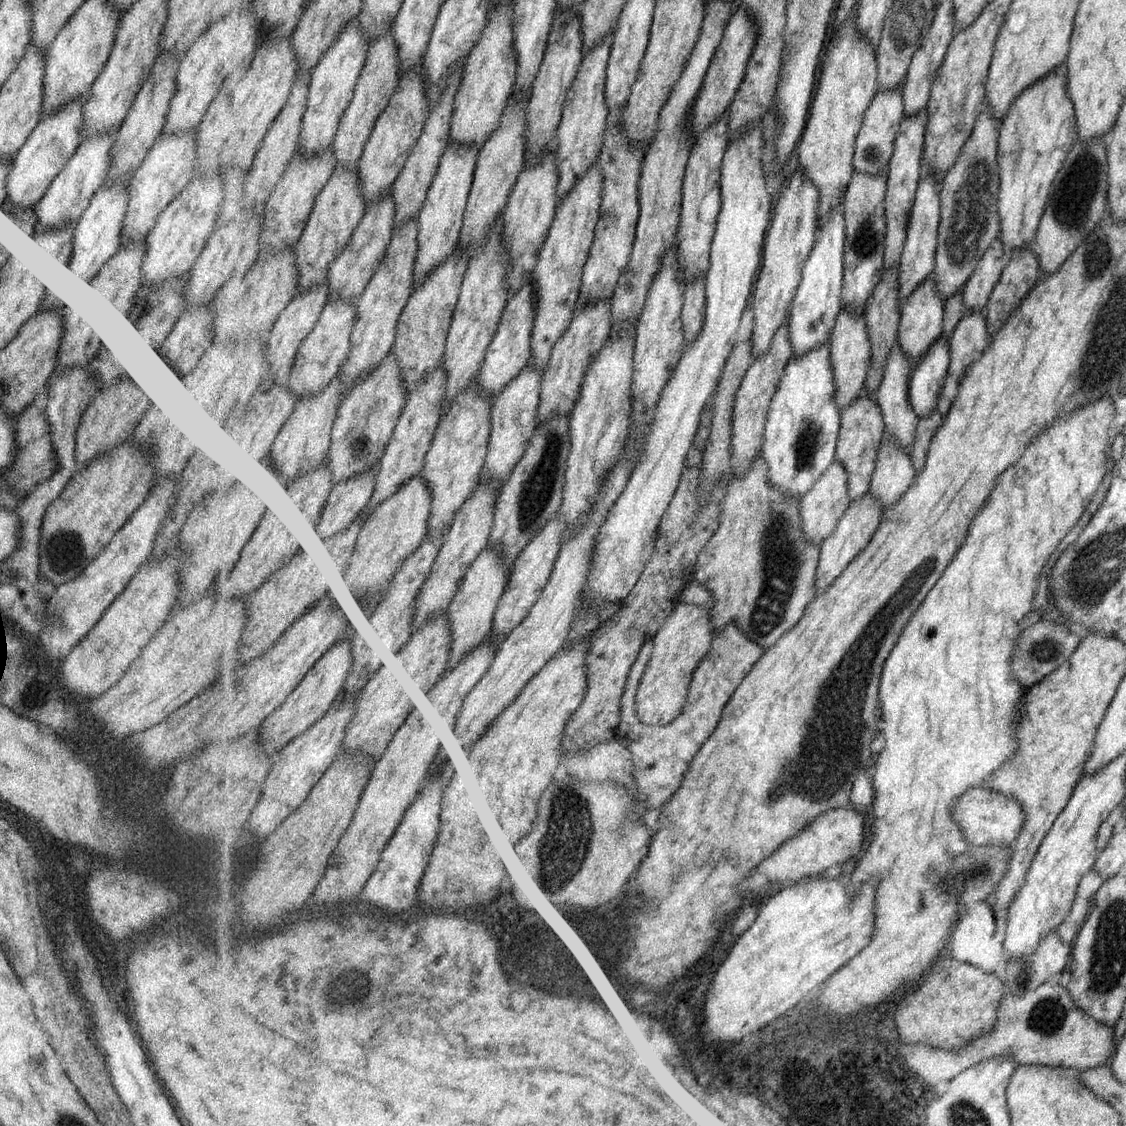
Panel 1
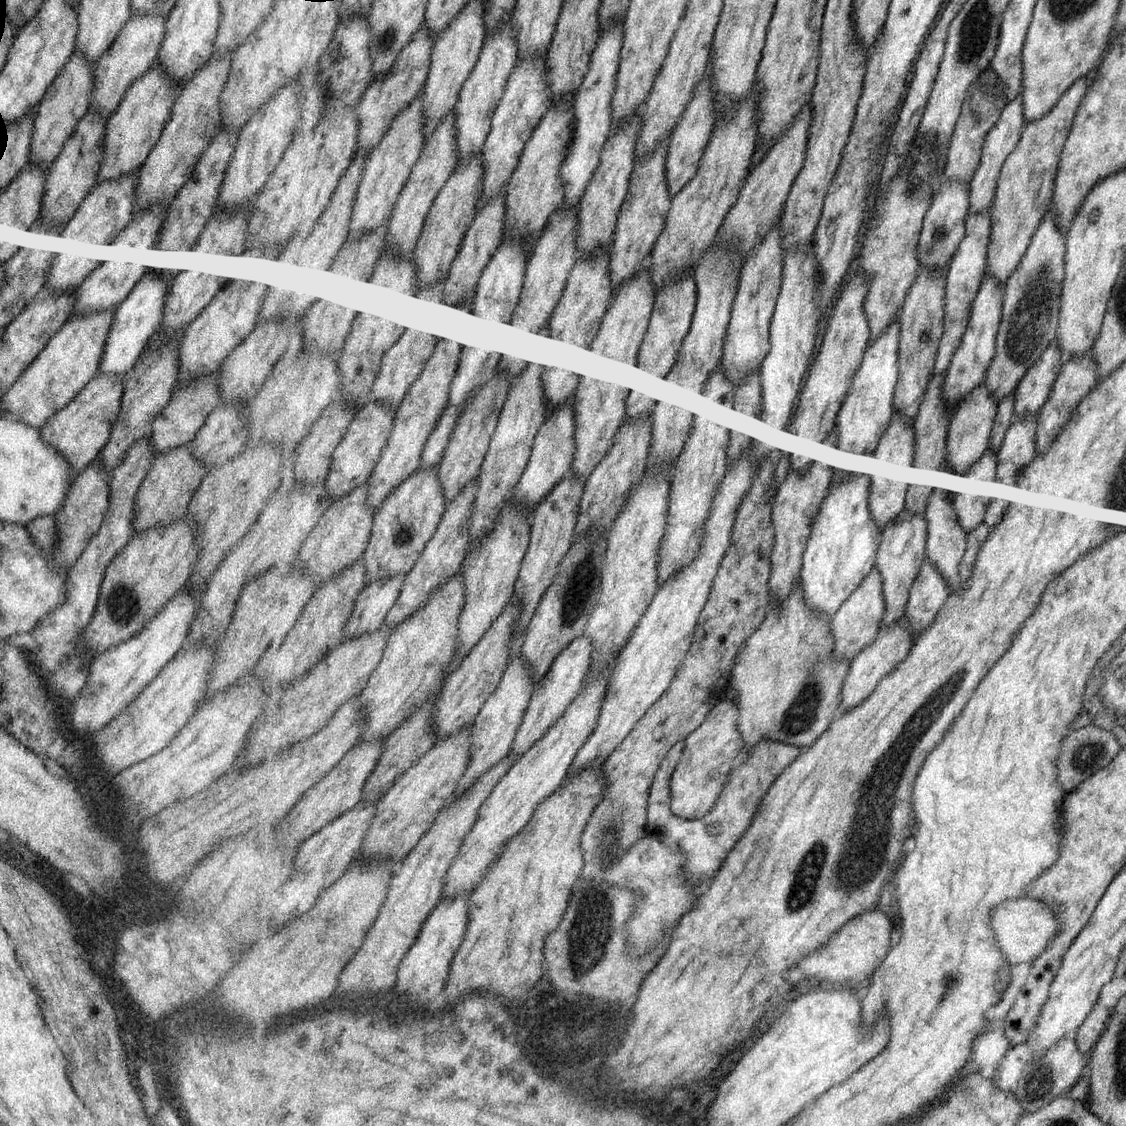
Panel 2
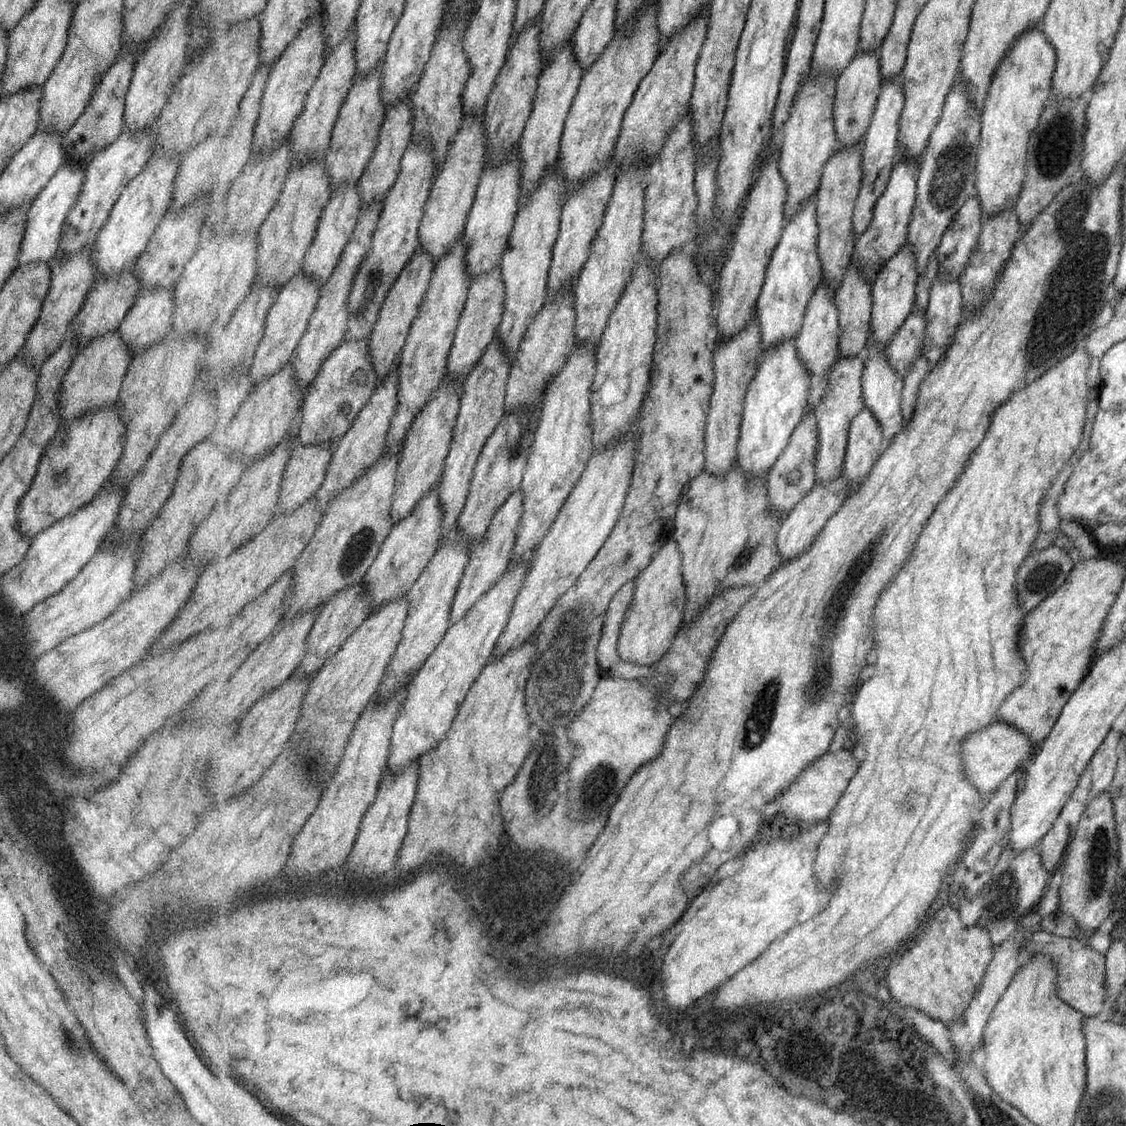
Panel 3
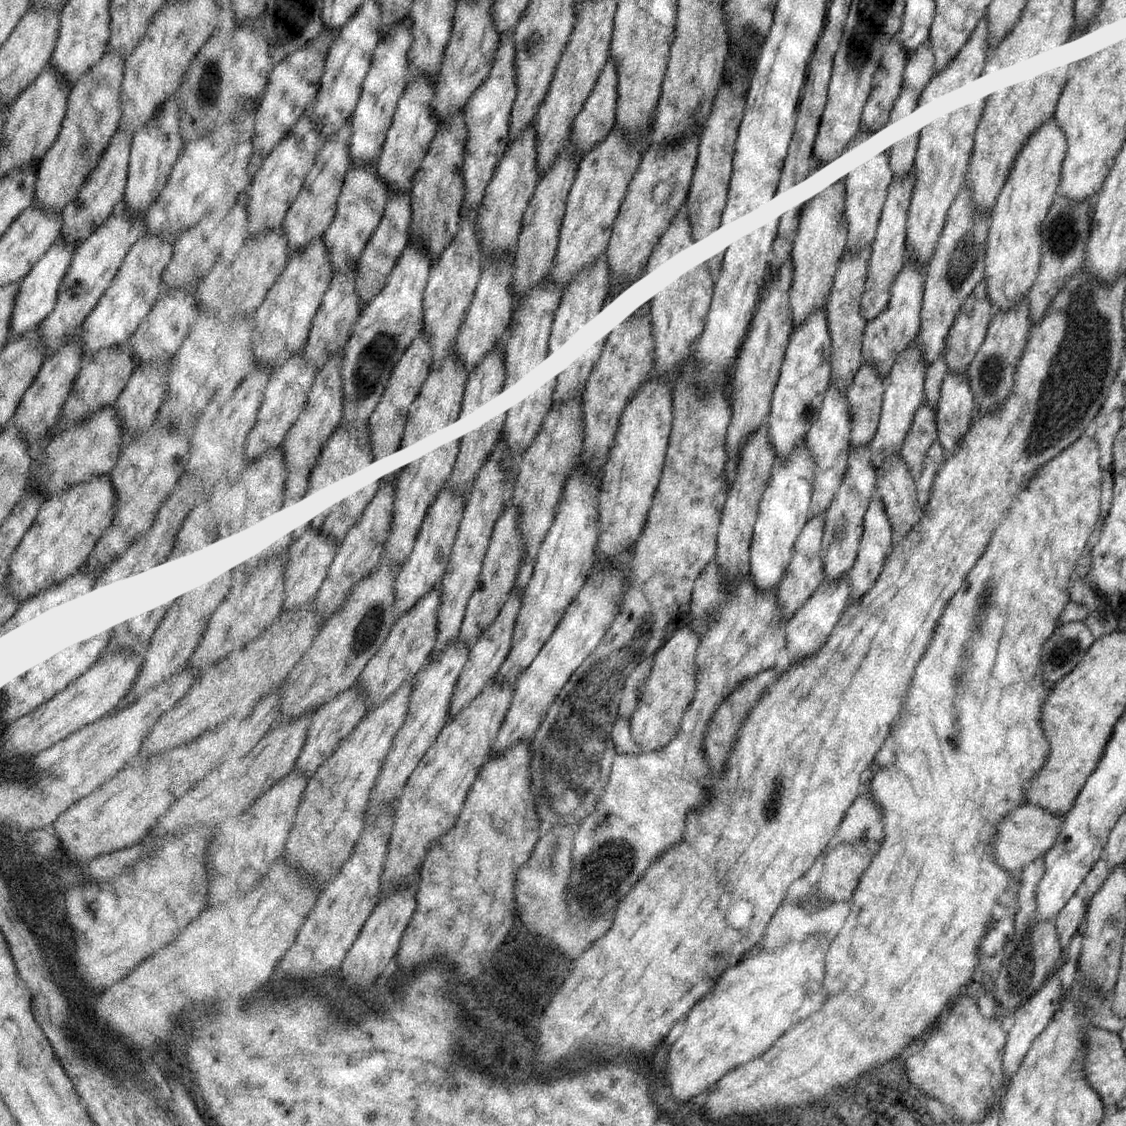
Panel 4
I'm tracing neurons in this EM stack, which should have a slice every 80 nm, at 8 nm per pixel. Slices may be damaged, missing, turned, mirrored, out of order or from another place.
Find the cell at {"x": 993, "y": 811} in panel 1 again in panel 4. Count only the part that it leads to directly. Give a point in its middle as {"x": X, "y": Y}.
{"x": 1026, "y": 834}

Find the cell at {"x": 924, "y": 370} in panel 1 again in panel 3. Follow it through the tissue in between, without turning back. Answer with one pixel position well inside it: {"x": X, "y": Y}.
{"x": 907, "y": 348}

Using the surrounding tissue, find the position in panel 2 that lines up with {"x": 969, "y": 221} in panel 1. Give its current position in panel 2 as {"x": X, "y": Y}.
{"x": 1035, "y": 306}

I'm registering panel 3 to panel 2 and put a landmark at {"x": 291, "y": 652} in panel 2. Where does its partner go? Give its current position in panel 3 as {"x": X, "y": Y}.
{"x": 237, "y": 507}

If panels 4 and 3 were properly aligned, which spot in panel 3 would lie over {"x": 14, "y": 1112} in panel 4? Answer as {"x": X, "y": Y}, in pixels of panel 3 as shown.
{"x": 4, "y": 1040}

